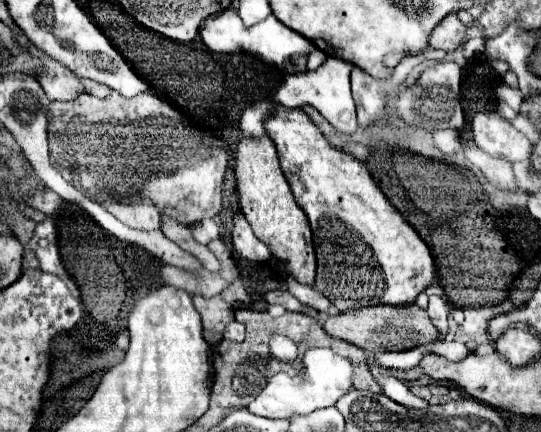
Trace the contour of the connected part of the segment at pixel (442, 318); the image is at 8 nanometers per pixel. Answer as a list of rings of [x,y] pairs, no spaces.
[[[430,296],[428,316],[430,316],[432,322],[436,324],[436,328],[440,328],[440,338],[444,338],[446,332],[448,332],[448,304],[444,302],[444,298],[440,298],[440,296]]]

